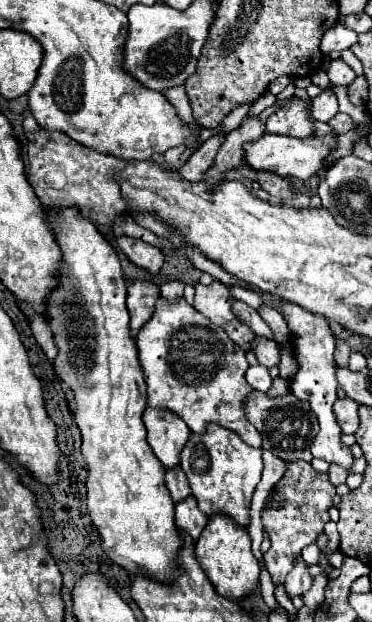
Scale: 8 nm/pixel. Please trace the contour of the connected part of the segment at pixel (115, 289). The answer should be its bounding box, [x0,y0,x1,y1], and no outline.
[48,209,184,585]

